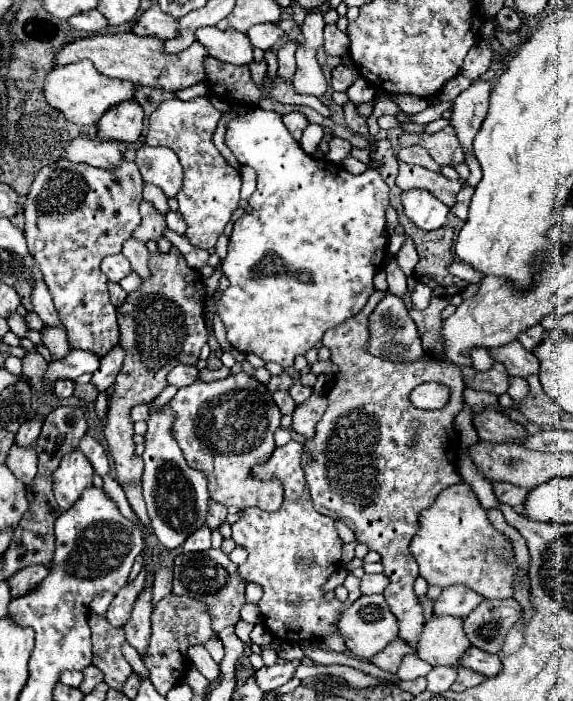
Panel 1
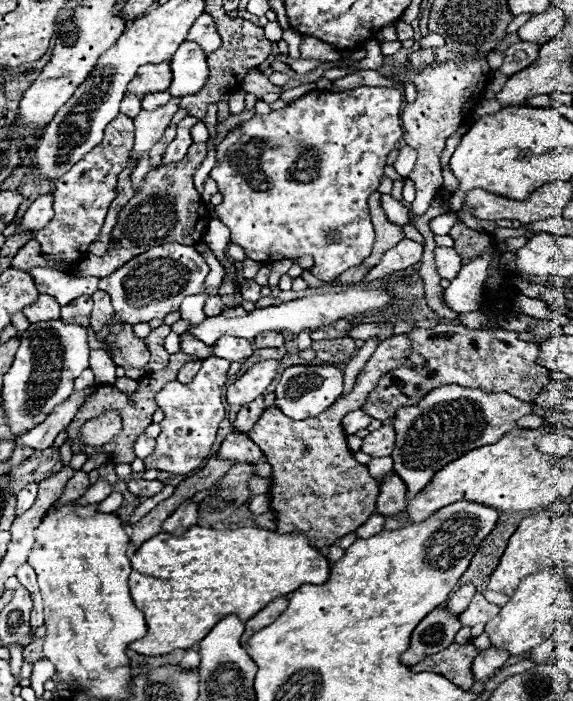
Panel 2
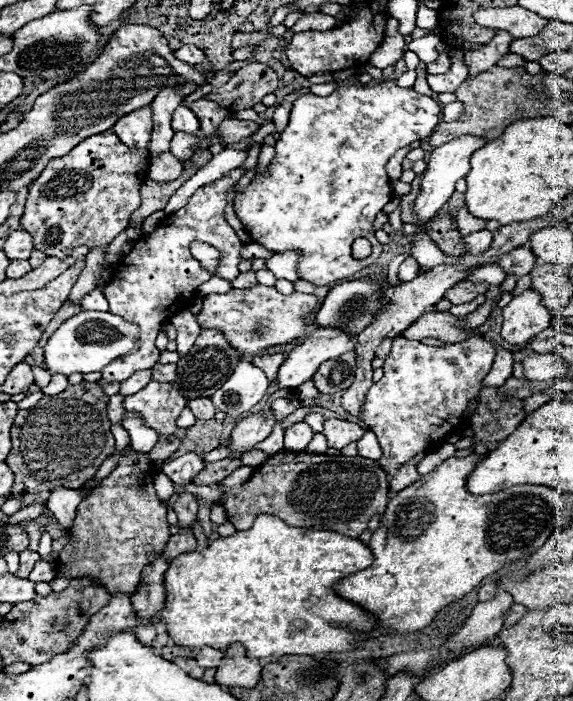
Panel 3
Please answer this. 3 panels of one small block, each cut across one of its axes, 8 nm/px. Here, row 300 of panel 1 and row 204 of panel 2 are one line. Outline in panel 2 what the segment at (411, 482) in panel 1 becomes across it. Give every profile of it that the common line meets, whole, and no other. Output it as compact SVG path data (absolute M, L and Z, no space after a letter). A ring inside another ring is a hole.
M374 192L368 198L368 208L370 208L370 218L372 218L374 232L376 232L376 242L374 242L372 254L362 262L362 266L372 270L374 266L380 264L380 258L382 258L384 252L394 248L400 240L404 240L404 232L402 232L402 226L396 226L396 224L388 222L384 210L378 208L378 192Z

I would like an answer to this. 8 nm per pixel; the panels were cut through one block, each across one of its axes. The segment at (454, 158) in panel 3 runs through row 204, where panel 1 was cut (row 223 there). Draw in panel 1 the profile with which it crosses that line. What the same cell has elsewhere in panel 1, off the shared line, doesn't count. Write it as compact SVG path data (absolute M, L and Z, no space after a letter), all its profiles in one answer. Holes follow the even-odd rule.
M404 190L402 192L404 214L422 230L436 230L444 226L450 210L428 190Z

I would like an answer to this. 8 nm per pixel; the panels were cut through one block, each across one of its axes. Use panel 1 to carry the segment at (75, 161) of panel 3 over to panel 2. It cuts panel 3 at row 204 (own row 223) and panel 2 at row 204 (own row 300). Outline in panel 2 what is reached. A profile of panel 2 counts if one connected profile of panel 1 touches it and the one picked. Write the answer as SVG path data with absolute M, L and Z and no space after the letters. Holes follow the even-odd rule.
M120 114L106 128L104 140L92 148L78 164L74 164L64 176L56 180L54 188L54 218L36 232L36 240L42 246L42 252L48 260L62 262L66 266L64 274L72 272L80 260L86 258L88 246L98 238L104 224L106 212L116 198L118 174L126 168L134 144L134 120Z

